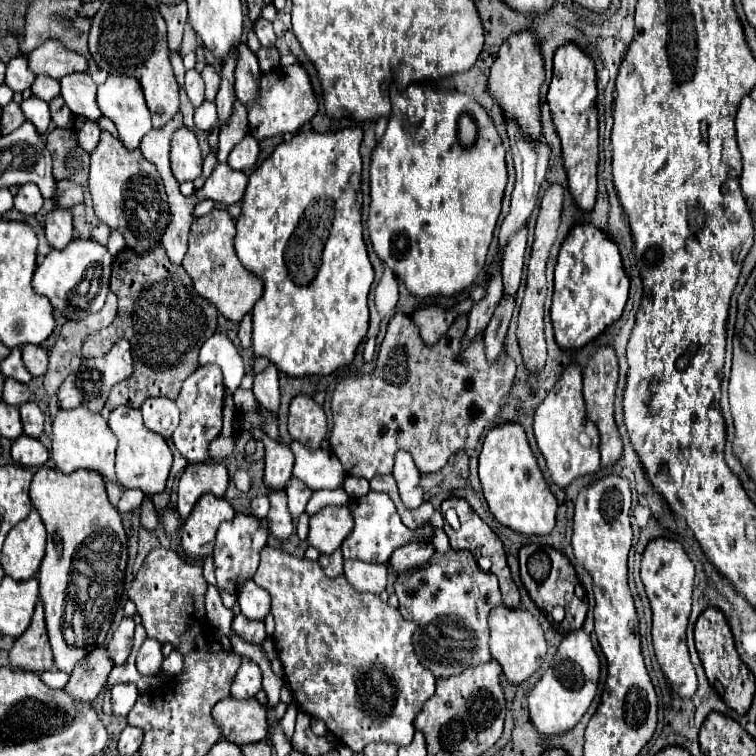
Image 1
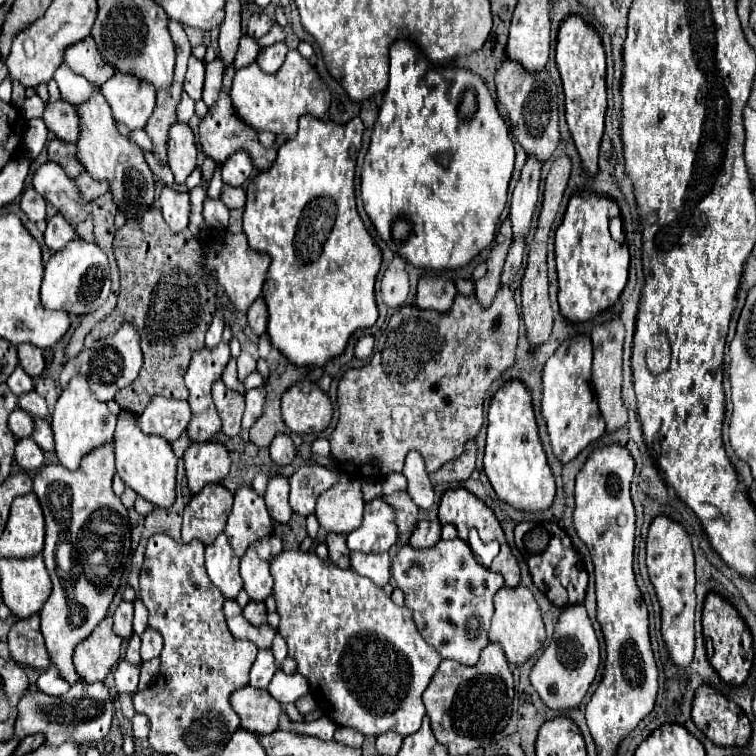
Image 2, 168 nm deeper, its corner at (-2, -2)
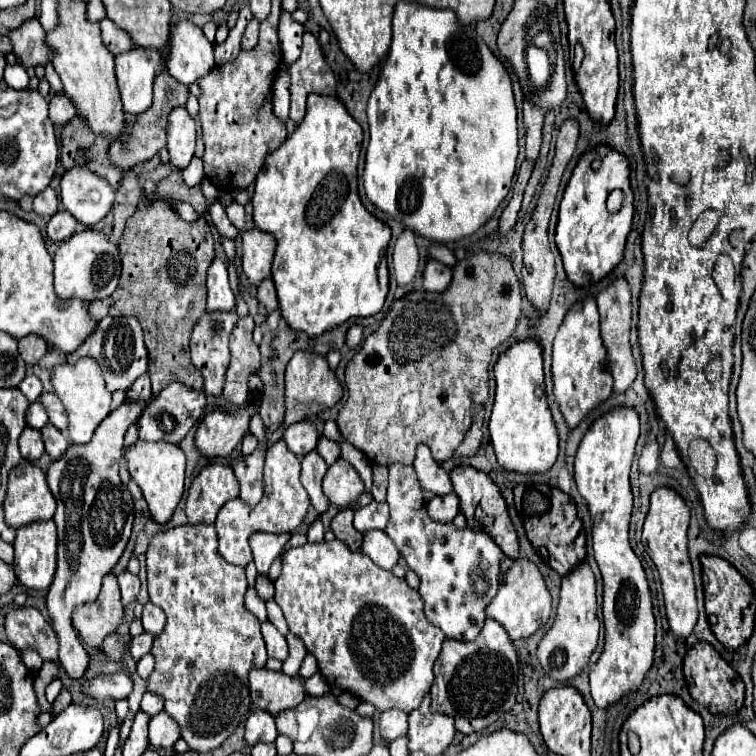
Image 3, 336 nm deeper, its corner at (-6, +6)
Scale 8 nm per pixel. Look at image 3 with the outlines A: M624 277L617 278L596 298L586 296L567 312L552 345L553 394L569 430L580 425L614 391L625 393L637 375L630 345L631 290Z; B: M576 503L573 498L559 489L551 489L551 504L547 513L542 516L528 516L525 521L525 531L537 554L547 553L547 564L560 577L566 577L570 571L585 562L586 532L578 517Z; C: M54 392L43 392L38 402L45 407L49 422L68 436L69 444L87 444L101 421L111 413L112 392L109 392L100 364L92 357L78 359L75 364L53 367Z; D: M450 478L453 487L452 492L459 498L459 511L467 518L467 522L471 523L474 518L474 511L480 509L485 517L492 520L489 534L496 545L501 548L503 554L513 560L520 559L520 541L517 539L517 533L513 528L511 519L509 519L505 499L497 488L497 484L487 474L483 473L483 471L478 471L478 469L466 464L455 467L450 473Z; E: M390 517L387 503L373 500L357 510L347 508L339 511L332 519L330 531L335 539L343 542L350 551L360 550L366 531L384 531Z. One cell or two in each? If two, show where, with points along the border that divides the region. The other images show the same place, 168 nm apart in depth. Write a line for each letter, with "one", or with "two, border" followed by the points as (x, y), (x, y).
A: two, border (596, 298), (599, 333), (606, 351), (606, 369), (611, 375), (613, 390)
B: one
C: two, border (54, 392), (62, 403), (66, 415), (65, 432)
D: one
E: two, border (354, 510), (353, 526), (362, 534)

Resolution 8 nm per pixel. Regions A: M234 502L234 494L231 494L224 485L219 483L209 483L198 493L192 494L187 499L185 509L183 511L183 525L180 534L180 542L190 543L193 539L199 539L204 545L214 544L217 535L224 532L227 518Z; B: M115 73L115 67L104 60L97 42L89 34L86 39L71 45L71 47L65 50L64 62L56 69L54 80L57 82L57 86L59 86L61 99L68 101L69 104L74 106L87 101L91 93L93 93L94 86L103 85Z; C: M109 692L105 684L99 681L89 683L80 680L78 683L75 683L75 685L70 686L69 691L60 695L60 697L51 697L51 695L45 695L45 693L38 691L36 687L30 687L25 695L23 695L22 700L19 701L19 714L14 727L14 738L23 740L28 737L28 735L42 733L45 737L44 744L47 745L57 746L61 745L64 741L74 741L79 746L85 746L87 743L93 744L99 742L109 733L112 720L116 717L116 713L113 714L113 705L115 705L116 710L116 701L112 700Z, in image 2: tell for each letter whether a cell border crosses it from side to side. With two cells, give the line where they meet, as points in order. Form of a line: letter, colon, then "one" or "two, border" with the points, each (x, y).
A: one
B: two, border (65, 61), (74, 72), (84, 76), (94, 85)
C: one

